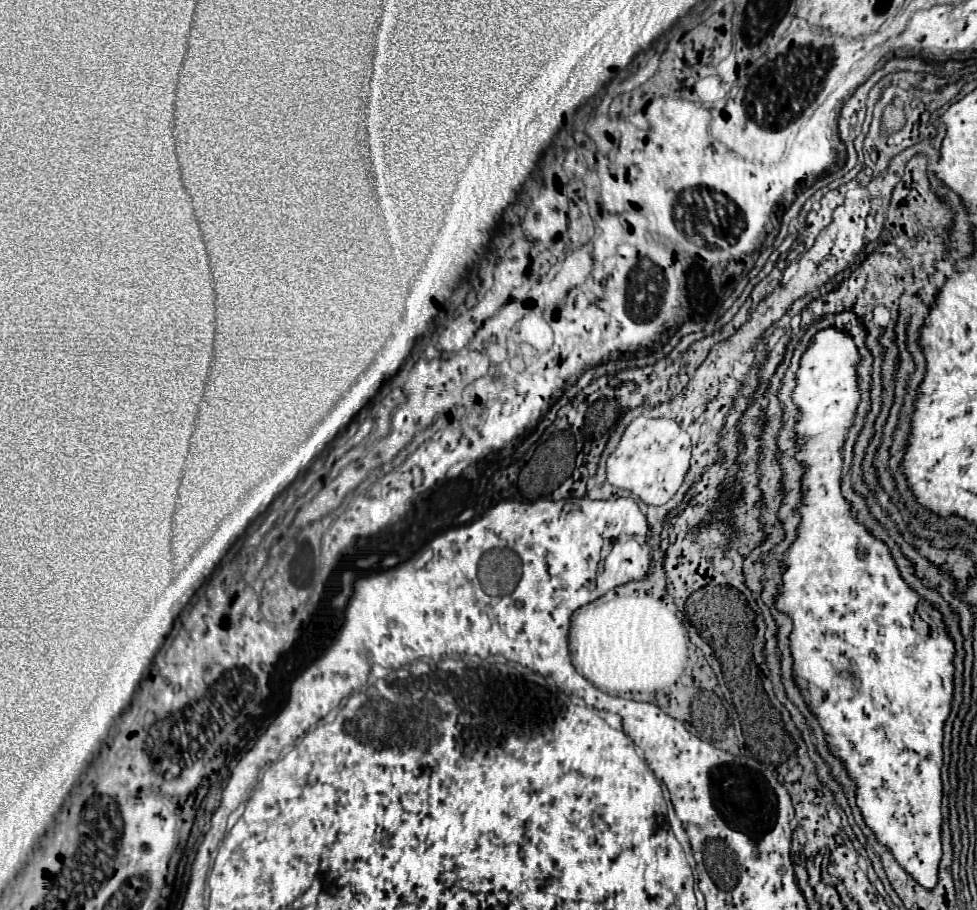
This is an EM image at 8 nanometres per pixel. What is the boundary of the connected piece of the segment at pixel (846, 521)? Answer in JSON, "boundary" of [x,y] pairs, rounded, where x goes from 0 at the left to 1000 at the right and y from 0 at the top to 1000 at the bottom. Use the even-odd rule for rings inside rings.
{"boundary":[[[856,360],[837,365],[819,396],[817,424],[811,437],[819,448],[815,466],[819,497],[815,503],[827,512],[823,527],[825,545],[819,560],[821,578],[802,615],[802,622],[807,624],[802,629],[800,655],[794,664],[813,681],[809,703],[815,741],[825,741],[825,747],[829,747],[831,734],[827,732],[835,732],[835,749],[847,763],[847,767],[831,780],[847,809],[847,818],[854,822],[854,829],[866,837],[870,853],[878,862],[876,881],[886,905],[895,912],[899,925],[911,932],[919,949],[940,971],[956,976],[964,941],[964,800],[974,771],[976,708],[968,697],[952,701],[950,686],[938,673],[940,653],[936,653],[921,635],[907,598],[878,576],[860,543],[862,486],[880,440],[876,415],[878,398],[880,389],[872,371]]]}

